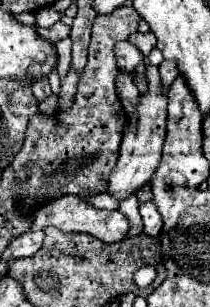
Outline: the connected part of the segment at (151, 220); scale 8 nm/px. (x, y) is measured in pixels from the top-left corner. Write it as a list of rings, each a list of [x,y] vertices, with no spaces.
[[[147,201],[139,207],[141,211],[141,217],[143,217],[143,233],[149,235],[149,237],[157,237],[161,233],[161,215],[155,211],[153,203]]]

